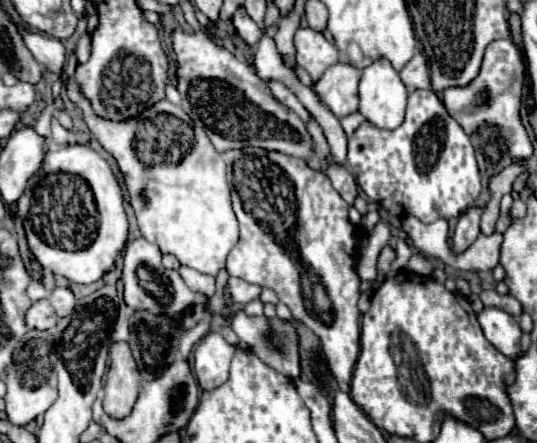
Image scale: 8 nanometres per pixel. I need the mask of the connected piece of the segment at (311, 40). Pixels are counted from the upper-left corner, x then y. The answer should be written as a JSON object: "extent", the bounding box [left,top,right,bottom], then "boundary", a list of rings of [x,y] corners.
{"extent":[294,28,338,82],"boundary":[[[298,28],[294,34],[294,48],[296,48],[296,62],[308,70],[312,80],[316,82],[326,68],[338,62],[338,50],[332,42],[324,38],[322,32],[312,28]]]}

